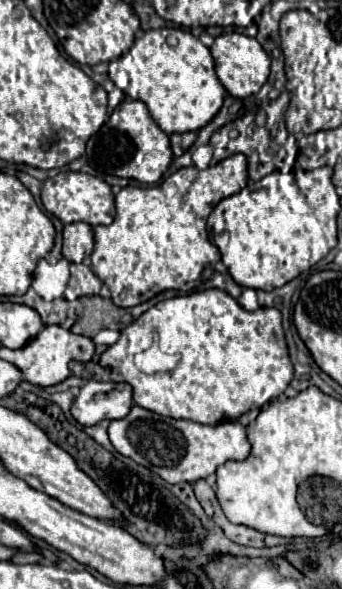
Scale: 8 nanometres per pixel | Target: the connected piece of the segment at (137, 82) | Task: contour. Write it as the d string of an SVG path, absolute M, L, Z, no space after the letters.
M188 30L144 32L126 54L108 64L108 76L126 96L142 100L166 134L200 130L218 114L224 102L224 86L216 78L210 50Z

